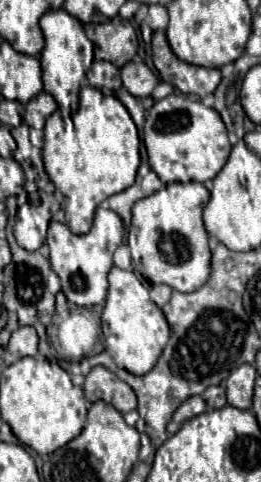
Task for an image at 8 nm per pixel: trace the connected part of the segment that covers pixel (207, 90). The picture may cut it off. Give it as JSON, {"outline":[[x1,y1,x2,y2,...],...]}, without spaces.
{"outline":[[156,30,152,34,152,60,160,78,182,94,196,94,200,98,208,96,222,80,218,68,202,68,178,60,168,46,164,30]]}

